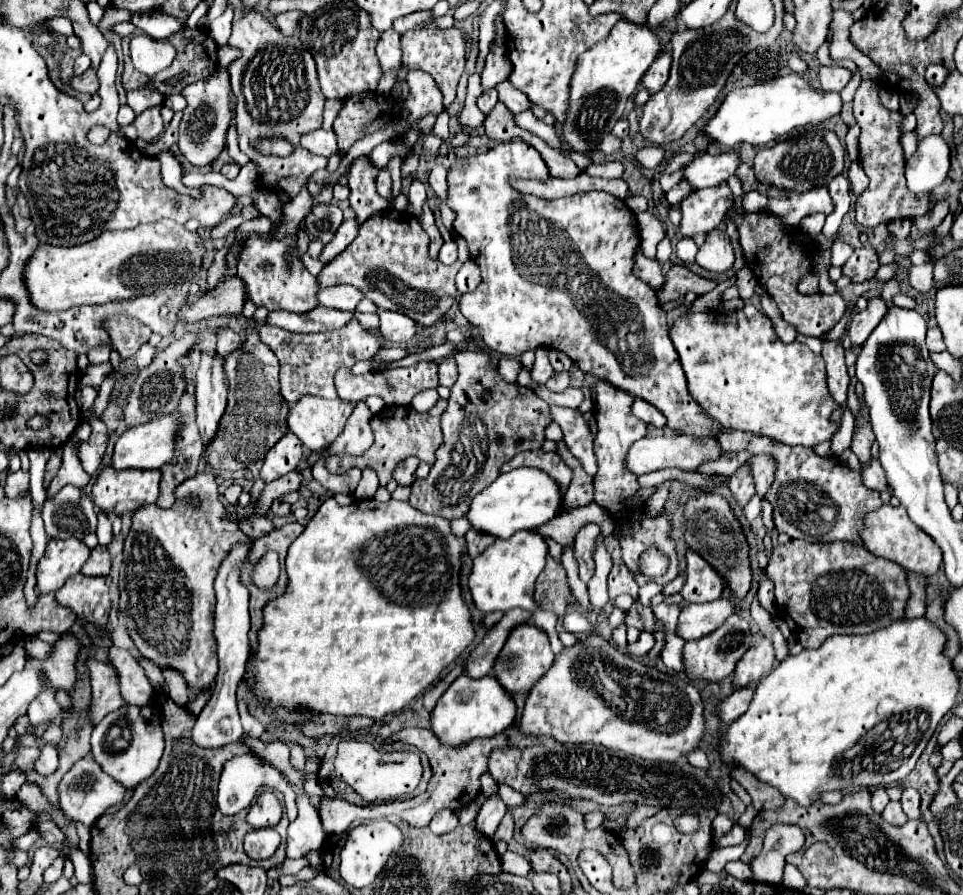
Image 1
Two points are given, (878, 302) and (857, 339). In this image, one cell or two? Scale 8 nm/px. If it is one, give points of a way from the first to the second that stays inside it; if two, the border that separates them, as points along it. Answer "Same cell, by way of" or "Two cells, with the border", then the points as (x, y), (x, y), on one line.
Same cell, by way of (869, 321)

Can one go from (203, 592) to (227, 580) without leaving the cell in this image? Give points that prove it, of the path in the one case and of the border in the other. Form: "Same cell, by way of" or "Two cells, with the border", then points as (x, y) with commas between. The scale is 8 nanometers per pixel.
Two cells, with the border (219, 670), (217, 645), (213, 634), (216, 604), (214, 583), (222, 563), (231, 555), (231, 552), (237, 546), (250, 546)

